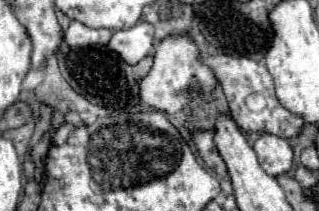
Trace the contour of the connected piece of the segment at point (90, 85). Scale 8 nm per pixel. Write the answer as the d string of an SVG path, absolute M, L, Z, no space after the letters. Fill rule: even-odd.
M63 44L57 52L57 58L59 58L63 78L71 84L71 88L75 92L79 92L81 96L85 96L89 102L93 102L97 106L117 110L117 112L129 112L131 108L135 108L139 104L139 82L153 64L153 56L147 56L139 64L131 66L131 64L123 62L107 46L103 46L99 50L91 50L91 48L69 50L69 46Z

